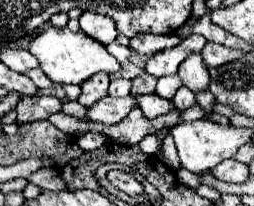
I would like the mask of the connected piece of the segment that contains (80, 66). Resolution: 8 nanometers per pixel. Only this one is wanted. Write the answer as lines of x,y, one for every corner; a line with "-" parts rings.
46,26
30,42
28,50
40,60
40,68
44,70
44,74
58,84
84,84
88,78
92,78
98,72
112,76
122,68
120,62
100,42
94,42
90,36
82,32
70,32
68,28

